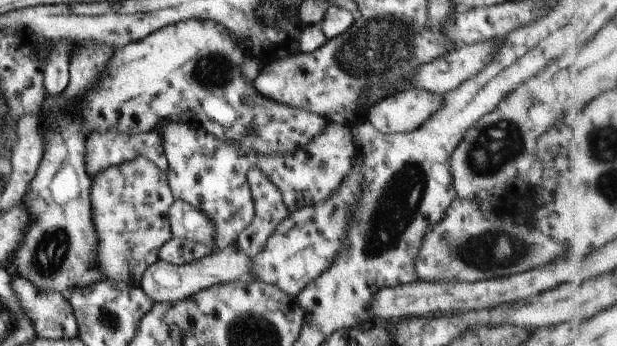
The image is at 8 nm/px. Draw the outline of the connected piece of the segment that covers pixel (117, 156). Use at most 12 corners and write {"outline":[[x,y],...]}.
{"outline":[[101,131],[85,138],[90,179],[135,157],[166,174],[158,136]]}

